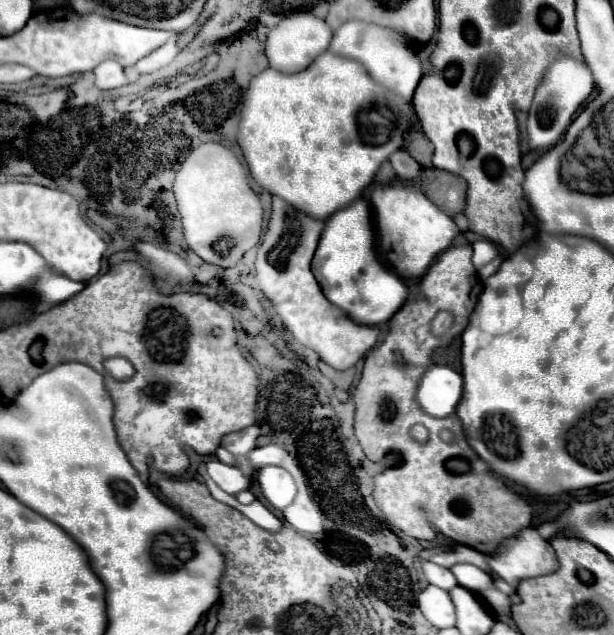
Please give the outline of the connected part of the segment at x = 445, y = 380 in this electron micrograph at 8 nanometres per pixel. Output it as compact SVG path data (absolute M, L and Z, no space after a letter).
M433 366L421 378L417 402L435 418L455 414L463 396L463 378L447 366Z

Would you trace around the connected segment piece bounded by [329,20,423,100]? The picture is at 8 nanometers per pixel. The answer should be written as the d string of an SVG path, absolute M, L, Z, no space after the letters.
M351 20L335 30L329 50L337 56L345 56L345 58L353 58L353 60L361 62L377 84L397 92L399 96L403 96L407 100L411 100L411 96L423 76L421 62L419 62L415 50L411 48L411 38L407 34L401 34L401 30Z

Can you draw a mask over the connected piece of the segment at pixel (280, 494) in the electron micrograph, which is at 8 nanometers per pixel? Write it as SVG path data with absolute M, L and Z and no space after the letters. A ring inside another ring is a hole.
M279 466L261 468L257 472L257 484L263 498L277 510L287 508L297 494L293 476L285 468L279 468Z

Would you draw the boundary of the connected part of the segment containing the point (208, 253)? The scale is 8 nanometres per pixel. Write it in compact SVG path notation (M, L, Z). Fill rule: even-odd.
M205 142L195 148L181 164L173 192L183 218L185 240L205 262L231 268L261 240L263 206L249 186L247 170L231 148L219 142Z

